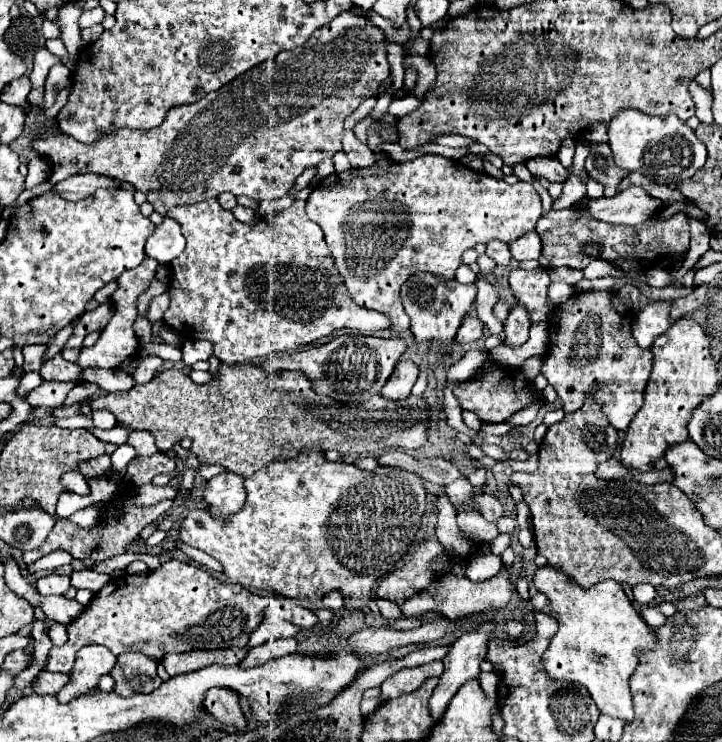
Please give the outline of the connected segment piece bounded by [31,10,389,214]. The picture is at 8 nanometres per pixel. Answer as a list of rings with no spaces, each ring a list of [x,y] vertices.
[[[347,10],[333,18],[327,26],[315,30],[307,46],[285,50],[277,58],[247,70],[233,82],[207,94],[195,104],[171,110],[157,128],[121,128],[111,134],[103,134],[103,138],[97,138],[91,144],[83,144],[69,134],[63,134],[53,120],[47,128],[47,134],[33,140],[31,146],[35,152],[51,160],[55,184],[73,174],[87,172],[117,178],[131,184],[135,190],[141,190],[147,196],[147,202],[151,202],[153,210],[159,214],[165,214],[173,206],[215,198],[223,192],[231,192],[233,196],[245,194],[255,200],[277,200],[287,196],[297,176],[301,176],[305,168],[317,166],[321,160],[343,150],[341,136],[345,118],[359,108],[363,98],[377,96],[379,86],[387,78],[389,64],[381,28]]]

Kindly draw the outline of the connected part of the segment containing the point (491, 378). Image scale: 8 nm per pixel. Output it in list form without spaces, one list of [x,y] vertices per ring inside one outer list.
[[[489,362],[485,370],[477,372],[467,382],[455,384],[453,394],[457,396],[461,408],[477,414],[481,422],[507,422],[515,412],[539,400],[539,396],[533,392],[531,382],[525,378],[521,368],[503,366],[497,362]]]

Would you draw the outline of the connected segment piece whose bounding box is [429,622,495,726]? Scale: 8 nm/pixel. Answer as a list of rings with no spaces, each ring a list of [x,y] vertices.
[[[485,622],[485,624],[481,624],[477,630],[473,630],[473,632],[469,632],[469,634],[463,634],[459,640],[453,642],[451,652],[443,658],[445,672],[441,674],[439,684],[437,684],[437,688],[433,690],[433,696],[429,698],[429,714],[431,714],[433,726],[443,718],[443,712],[447,710],[449,700],[457,694],[457,690],[459,690],[467,680],[479,676],[479,672],[481,672],[481,670],[479,670],[479,664],[485,660],[487,642],[489,642],[489,638],[493,636],[493,630],[495,630],[495,626],[493,626],[491,622]]]

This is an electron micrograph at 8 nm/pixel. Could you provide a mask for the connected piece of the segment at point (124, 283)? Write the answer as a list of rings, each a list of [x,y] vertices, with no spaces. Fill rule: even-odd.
[[[145,258],[141,262],[141,266],[133,268],[133,270],[127,270],[123,272],[119,278],[117,278],[117,292],[111,296],[111,304],[113,304],[113,318],[109,320],[109,324],[101,330],[101,336],[99,340],[91,346],[91,348],[81,348],[79,352],[79,358],[77,358],[77,364],[81,368],[119,368],[123,360],[127,358],[133,358],[139,354],[141,350],[141,344],[133,332],[133,322],[137,318],[137,298],[149,288],[149,284],[155,280],[155,268],[159,264],[151,258]]]

